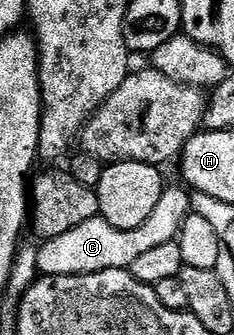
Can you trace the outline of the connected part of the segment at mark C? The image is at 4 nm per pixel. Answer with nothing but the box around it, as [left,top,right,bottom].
[37,188,191,277]

